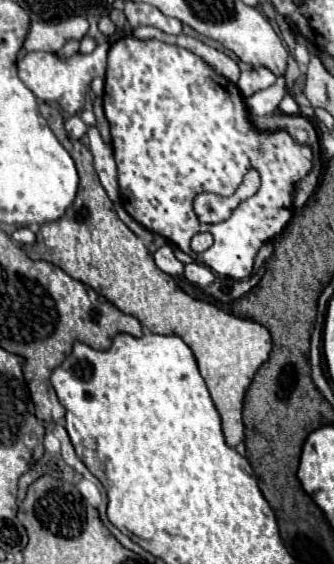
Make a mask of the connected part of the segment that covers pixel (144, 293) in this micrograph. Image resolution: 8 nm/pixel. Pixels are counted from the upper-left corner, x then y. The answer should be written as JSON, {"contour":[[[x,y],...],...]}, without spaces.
{"contour":[[[41,103],[39,109],[59,143],[73,157],[81,181],[77,197],[65,211],[63,219],[43,223],[37,233],[37,241],[27,245],[27,255],[31,259],[43,259],[59,265],[69,277],[105,295],[123,313],[137,317],[151,333],[179,335],[191,347],[197,365],[201,367],[201,375],[223,421],[225,441],[229,447],[235,447],[243,441],[241,411],[245,391],[271,351],[271,335],[267,327],[251,319],[239,319],[211,303],[189,297],[171,275],[163,273],[155,265],[143,241],[117,217],[113,203],[95,173],[91,151],[81,141],[71,139],[65,133],[61,111],[47,103]]]}

